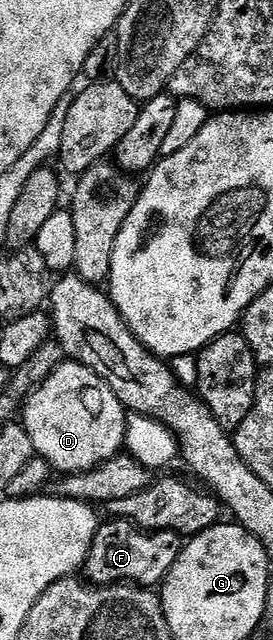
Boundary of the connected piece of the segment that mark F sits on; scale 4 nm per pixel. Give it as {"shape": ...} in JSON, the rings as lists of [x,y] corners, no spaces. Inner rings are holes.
{"shape":[[[120,517],[110,520],[110,523],[102,522],[98,526],[97,537],[85,558],[84,578],[93,585],[136,585],[146,589],[164,583],[165,575],[181,552],[182,536],[173,531],[146,533]]]}

